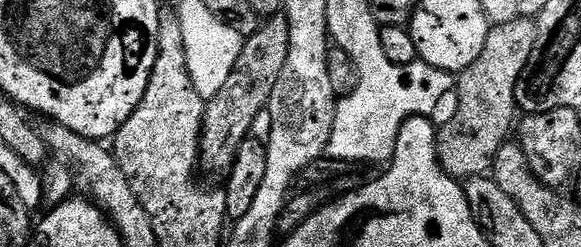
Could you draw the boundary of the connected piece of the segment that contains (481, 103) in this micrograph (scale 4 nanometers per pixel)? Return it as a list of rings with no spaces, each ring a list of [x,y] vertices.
[[[535,18],[515,19],[498,23],[488,28],[486,49],[478,53],[474,65],[459,72],[458,82],[454,90],[458,95],[458,113],[454,121],[445,127],[439,128],[436,137],[436,152],[440,158],[440,167],[444,172],[457,181],[465,181],[479,175],[487,176],[494,165],[494,157],[498,157],[498,149],[509,142],[514,124],[518,119],[516,105],[516,86],[522,77],[522,69],[526,69],[526,61],[530,61],[530,53],[534,53],[534,41],[538,37]]]

